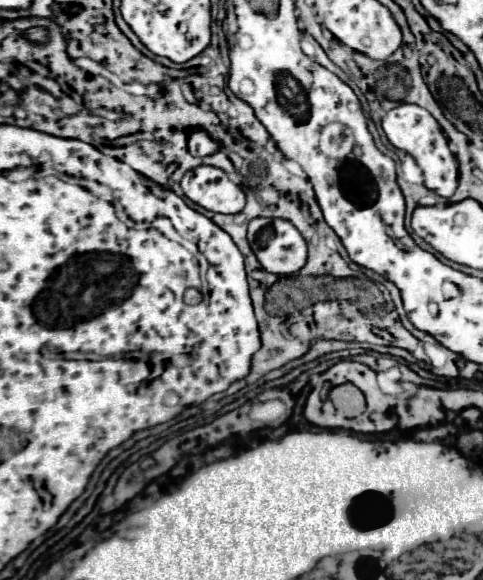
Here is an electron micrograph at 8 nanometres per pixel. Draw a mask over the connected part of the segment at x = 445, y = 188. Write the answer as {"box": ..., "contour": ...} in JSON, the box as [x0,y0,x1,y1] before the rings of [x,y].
{"box":[384,104,458,198],"contour":[[[400,104],[386,114],[384,132],[386,132],[388,140],[392,140],[392,144],[398,150],[404,150],[404,152],[412,154],[416,164],[422,168],[424,182],[430,190],[434,190],[436,194],[440,194],[444,198],[450,198],[454,194],[454,190],[458,186],[456,158],[448,150],[448,140],[444,138],[438,122],[434,120],[434,116],[428,110],[424,110],[416,104]]]}

